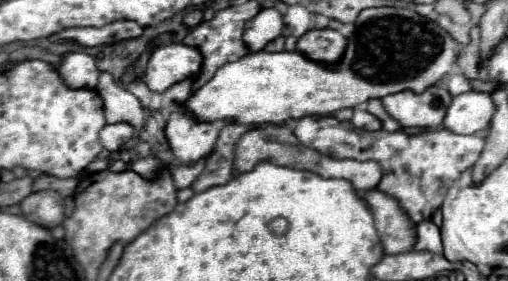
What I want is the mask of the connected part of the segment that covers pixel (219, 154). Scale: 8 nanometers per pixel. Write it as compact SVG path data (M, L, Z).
M228 123L222 127L218 135L220 141L216 141L216 147L206 161L206 169L192 185L194 193L206 191L214 185L224 185L226 181L230 181L230 177L234 177L234 141L238 141L238 137L246 133L246 129L246 125L238 123Z

